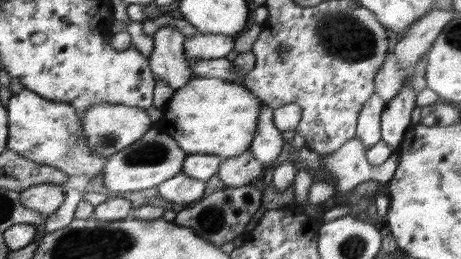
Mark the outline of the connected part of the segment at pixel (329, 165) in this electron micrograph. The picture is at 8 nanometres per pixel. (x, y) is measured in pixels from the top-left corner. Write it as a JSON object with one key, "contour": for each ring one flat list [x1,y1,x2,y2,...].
{"contour":[[357,136,347,140,343,146,340,146,335,152,332,152,326,157,322,157,318,152,309,150,309,148,305,146,297,150,295,155,298,157,297,163,301,164,301,166,310,166,310,168,315,171,317,170,317,172,323,172,323,174,329,176,329,178,335,178,335,180,337,180,336,190,337,193,340,194,349,192,349,190,353,191,353,188,355,188,357,184,361,184,361,182,367,180,377,180,377,182,388,183,393,178,394,172,399,164,399,157,396,153,391,155,379,166,369,164,369,161,366,159,366,150,363,149,362,142]]}

